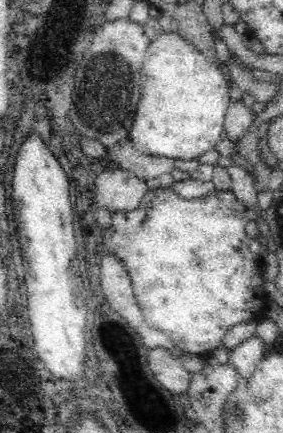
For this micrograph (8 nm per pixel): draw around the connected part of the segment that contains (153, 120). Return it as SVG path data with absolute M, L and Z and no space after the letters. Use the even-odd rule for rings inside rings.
M177 28L172 32L162 32L155 40L151 41L145 53L141 69L141 77L143 81L143 95L137 105L137 113L135 114L133 127L129 131L128 139L131 140L133 147L144 154L157 155L161 157L170 157L171 159L198 159L203 153L207 153L209 149L216 147L217 141L221 139L221 133L224 129L224 119L227 105L233 100L229 94L228 75L224 68L218 62L209 62L207 58L194 45L188 42L188 39Z

